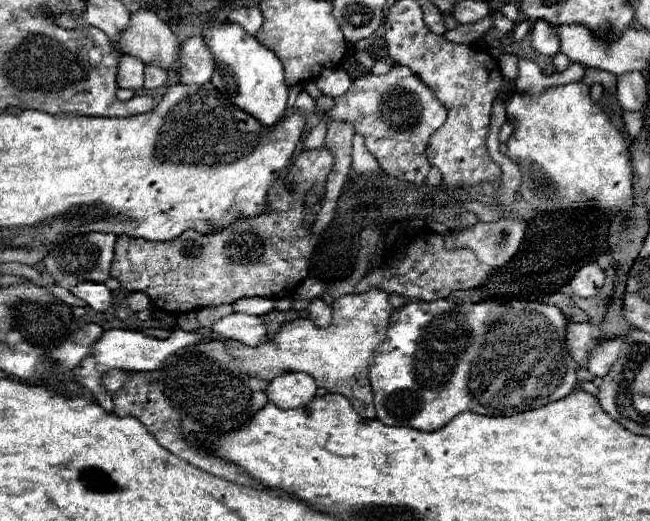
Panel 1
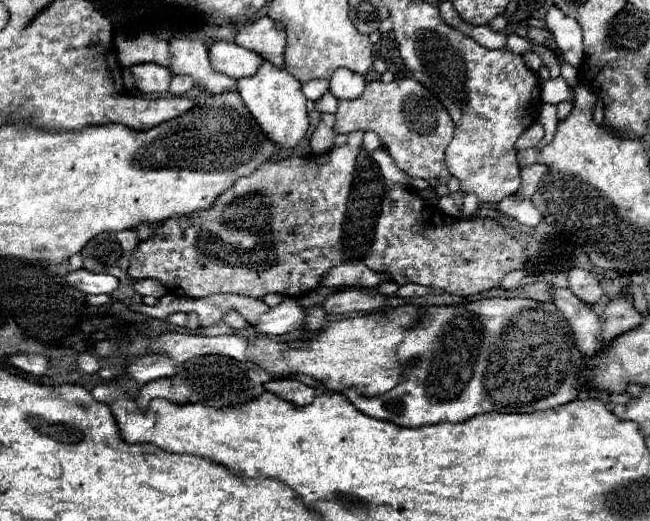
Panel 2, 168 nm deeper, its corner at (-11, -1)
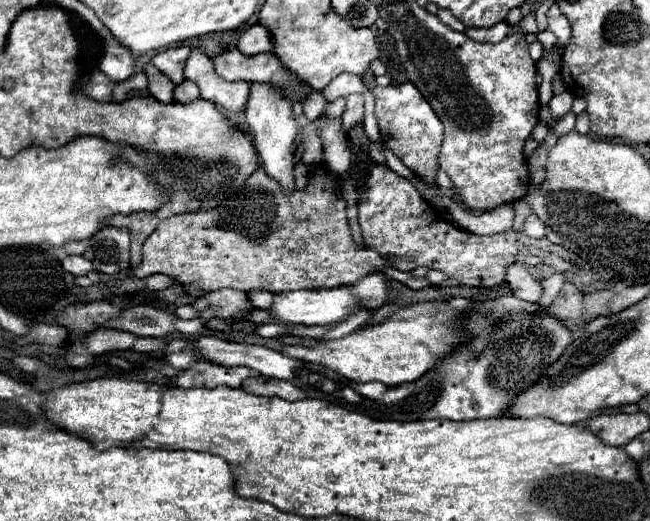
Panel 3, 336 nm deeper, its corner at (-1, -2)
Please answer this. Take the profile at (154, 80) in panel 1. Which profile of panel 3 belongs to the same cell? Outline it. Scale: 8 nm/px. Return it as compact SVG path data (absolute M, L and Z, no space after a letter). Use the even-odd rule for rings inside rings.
M183 80L181 84L175 84L175 88L173 88L173 98L175 98L177 102L191 102L191 100L199 98L197 84L191 82L191 80Z

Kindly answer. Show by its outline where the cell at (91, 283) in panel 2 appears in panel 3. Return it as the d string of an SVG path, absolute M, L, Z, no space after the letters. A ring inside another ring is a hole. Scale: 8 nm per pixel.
M67 256L63 260L63 270L73 276L87 276L91 270L95 270L95 266L83 256Z

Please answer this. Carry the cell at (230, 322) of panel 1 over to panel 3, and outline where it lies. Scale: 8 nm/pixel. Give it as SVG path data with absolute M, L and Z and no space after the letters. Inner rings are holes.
M339 286L339 288L325 288L325 290L297 290L297 292L275 294L275 300L269 310L271 310L271 318L277 322L331 326L341 322L355 306L357 306L357 298L351 294L351 286Z

